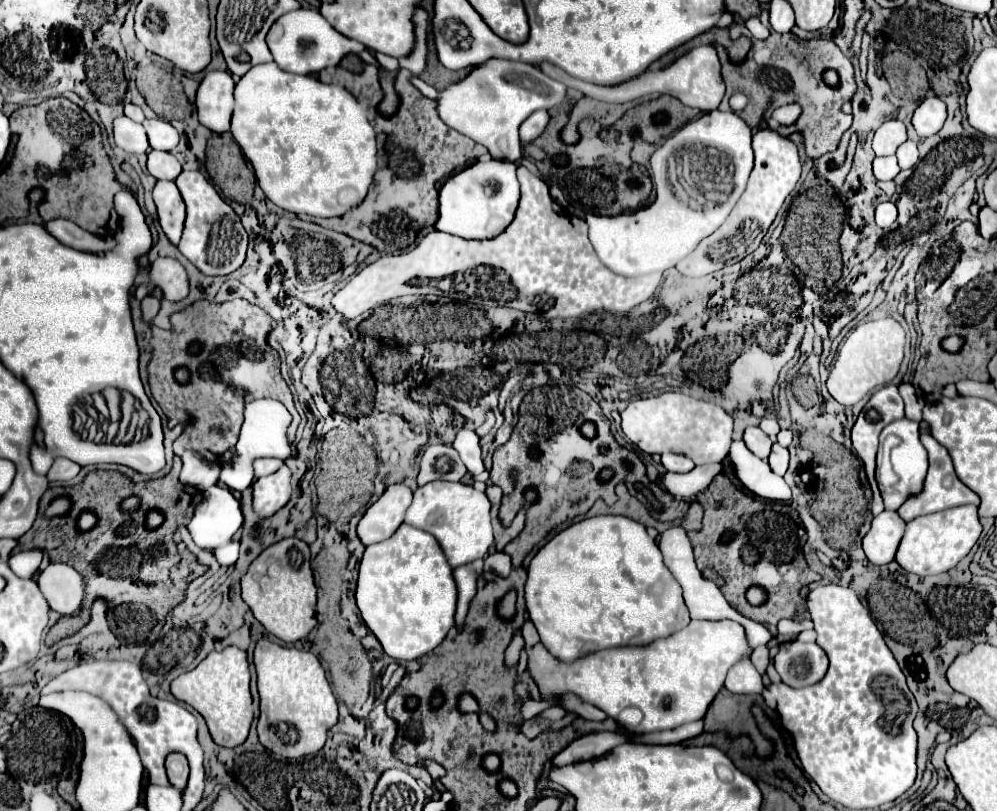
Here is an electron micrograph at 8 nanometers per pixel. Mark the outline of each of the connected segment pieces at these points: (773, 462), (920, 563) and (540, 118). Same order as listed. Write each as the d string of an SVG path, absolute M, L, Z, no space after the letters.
M775 443L771 457L769 457L769 465L773 467L773 471L777 471L777 475L785 475L787 467L789 467L789 449Z
M961 505L939 513L923 515L907 523L895 561L915 575L937 575L953 569L977 543L981 535L981 523L975 505Z
M535 111L519 128L519 136L521 143L527 145L527 143L533 143L547 127L549 123L549 113L547 111Z

